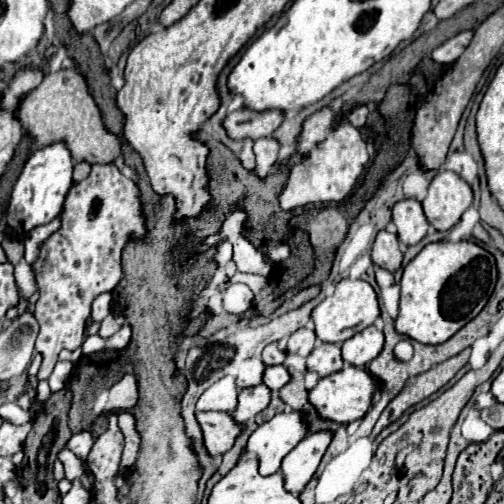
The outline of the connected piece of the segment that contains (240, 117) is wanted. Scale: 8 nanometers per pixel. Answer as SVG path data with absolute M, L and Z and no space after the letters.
M236 110L226 114L222 126L232 140L258 140L272 136L272 132L280 126L282 114L280 112L244 112Z

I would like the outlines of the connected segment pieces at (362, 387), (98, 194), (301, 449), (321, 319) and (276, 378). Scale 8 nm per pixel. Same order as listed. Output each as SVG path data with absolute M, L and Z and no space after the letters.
M346 366L340 372L320 378L320 382L308 392L308 402L316 408L316 412L322 420L350 424L354 420L364 418L364 414L368 412L370 402L372 402L372 388L376 388L376 384L372 384L372 376L368 376L368 372L364 372L364 368Z
M94 164L90 176L70 188L64 202L62 228L42 244L32 264L40 294L34 310L40 324L36 350L44 356L38 380L50 378L62 348L80 348L90 304L98 294L114 290L120 282L122 248L130 236L140 236L142 230L144 216L138 186L134 180L124 178L114 164Z
M316 432L306 436L296 448L292 448L280 466L280 472L284 476L284 488L292 494L300 494L304 486L314 476L328 444L330 444L330 432Z
M340 280L336 284L336 290L332 296L326 296L314 310L312 310L312 322L314 322L314 332L316 338L322 342L332 342L332 344L342 344L344 340L352 338L354 334L362 332L364 328L372 326L374 320L380 316L378 300L374 288L364 282L364 280Z
M280 364L280 366L268 366L264 370L264 376L262 376L262 382L270 388L270 390L280 390L286 382L290 380L286 368Z

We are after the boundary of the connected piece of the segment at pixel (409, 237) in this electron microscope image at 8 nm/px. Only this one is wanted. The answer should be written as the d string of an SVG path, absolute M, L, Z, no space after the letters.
M418 200L396 202L392 206L392 222L398 228L398 240L406 246L418 244L428 230L428 220Z

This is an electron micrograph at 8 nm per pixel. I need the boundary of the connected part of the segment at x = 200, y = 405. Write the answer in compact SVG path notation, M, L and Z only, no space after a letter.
M224 376L218 382L214 382L196 402L196 410L224 410L232 412L236 408L236 380L232 376Z

